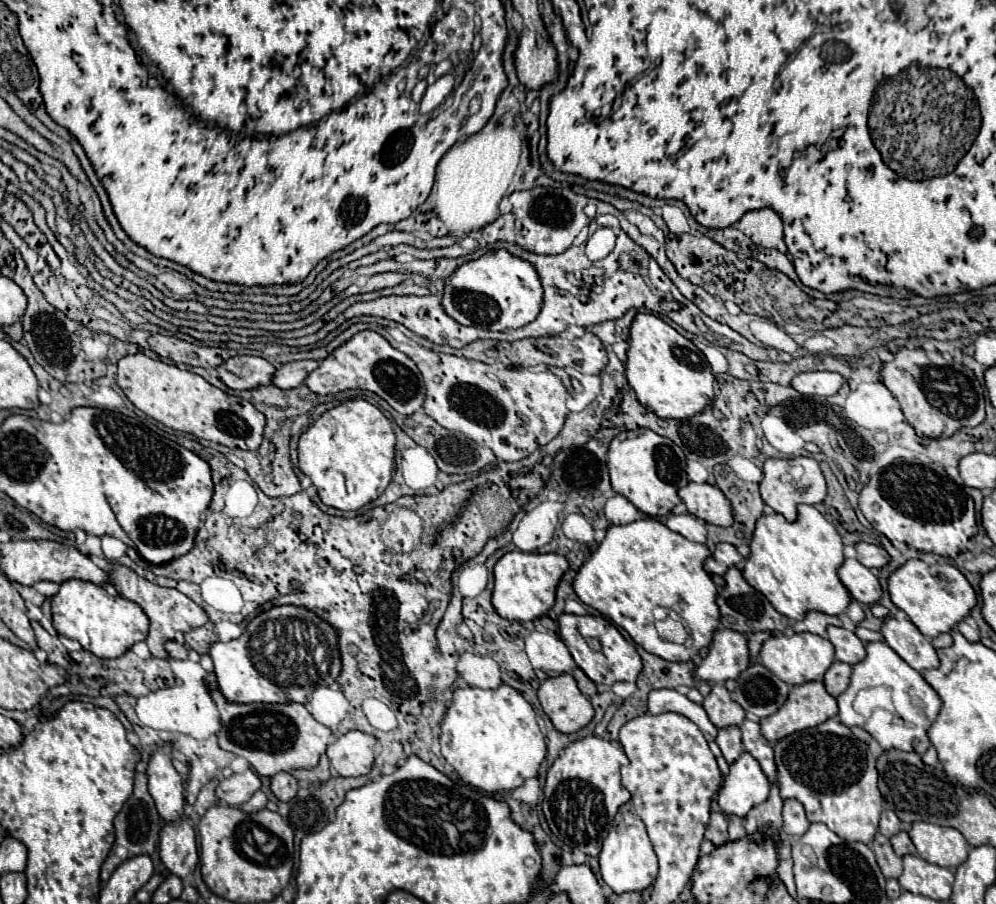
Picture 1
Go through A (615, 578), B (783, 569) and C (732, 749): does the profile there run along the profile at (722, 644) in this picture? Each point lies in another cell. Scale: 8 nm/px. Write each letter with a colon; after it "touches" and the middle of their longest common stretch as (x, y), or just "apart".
A: touches (712, 638)
B: apart
C: apart

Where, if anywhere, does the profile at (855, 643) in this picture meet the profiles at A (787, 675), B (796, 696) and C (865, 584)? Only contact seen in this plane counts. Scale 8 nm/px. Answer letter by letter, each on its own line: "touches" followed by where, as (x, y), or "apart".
A: touches (833, 647)
B: apart
C: apart

